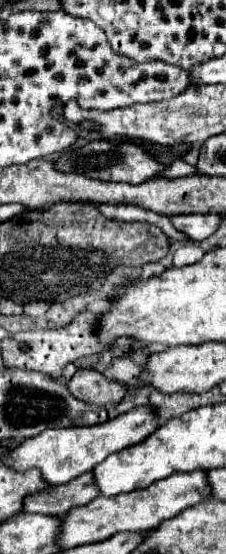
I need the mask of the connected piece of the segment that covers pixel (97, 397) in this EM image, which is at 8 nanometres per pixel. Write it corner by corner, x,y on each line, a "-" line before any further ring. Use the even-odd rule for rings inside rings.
80,368
68,382
68,390
74,394
74,398
78,398
86,404
116,406
126,394
126,384
106,378
104,374
100,374
96,370

